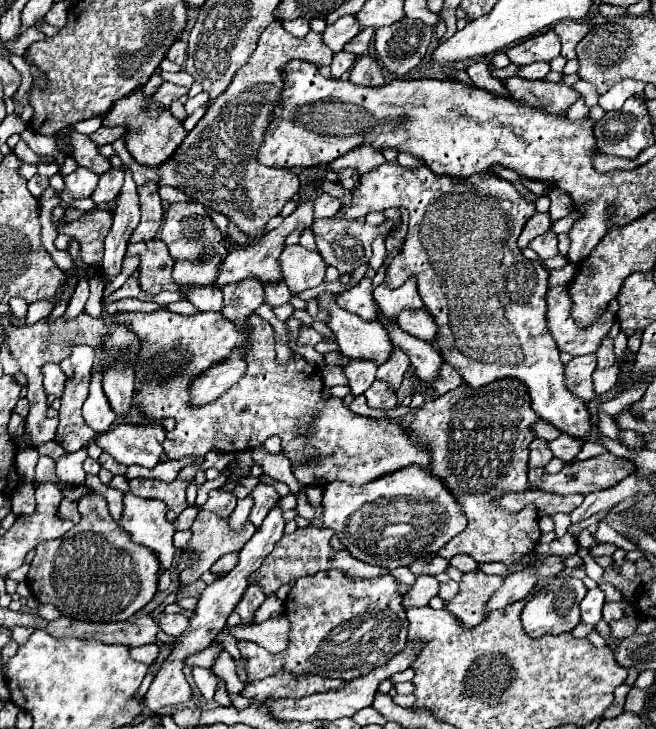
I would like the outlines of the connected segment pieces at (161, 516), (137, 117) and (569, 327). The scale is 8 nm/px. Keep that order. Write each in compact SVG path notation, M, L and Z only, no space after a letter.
M132 493L124 495L124 513L120 525L130 533L132 541L154 551L160 563L160 573L172 567L176 555L176 547L172 543L176 521L168 521L166 513L168 509L164 501L140 499Z
M140 89L116 101L116 105L108 111L108 115L104 115L104 125L128 125L128 133L124 139L126 139L126 147L130 155L140 165L154 167L154 169L164 165L186 137L182 123L176 121L176 117L172 117L168 109L156 109L156 105L152 105L150 99L142 97Z
M560 285L556 289L550 289L546 293L548 301L548 329L552 331L560 351L566 351L570 355L586 355L596 353L604 337L608 335L610 327L614 325L614 313L604 311L600 321L588 329L580 329L576 321L570 317L570 305L572 299L566 293L566 285Z

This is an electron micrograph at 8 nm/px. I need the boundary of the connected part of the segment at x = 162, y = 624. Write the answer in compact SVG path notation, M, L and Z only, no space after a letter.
M162 613L160 619L158 619L158 627L160 627L166 635L178 637L178 635L184 633L184 629L188 627L188 617L184 617L184 615L180 615L180 613L174 613L174 615Z

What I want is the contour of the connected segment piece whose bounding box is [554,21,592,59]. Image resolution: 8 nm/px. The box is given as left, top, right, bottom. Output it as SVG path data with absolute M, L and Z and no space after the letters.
M560 21L554 25L554 31L558 33L562 41L562 57L564 59L574 59L576 57L576 43L592 29L590 23L586 21Z

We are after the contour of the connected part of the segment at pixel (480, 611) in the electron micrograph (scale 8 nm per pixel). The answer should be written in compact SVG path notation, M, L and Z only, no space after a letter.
M482 571L464 573L460 581L460 591L446 601L446 611L450 611L466 629L476 627L488 613L484 613L484 605L488 597L504 583L500 575L486 575Z

